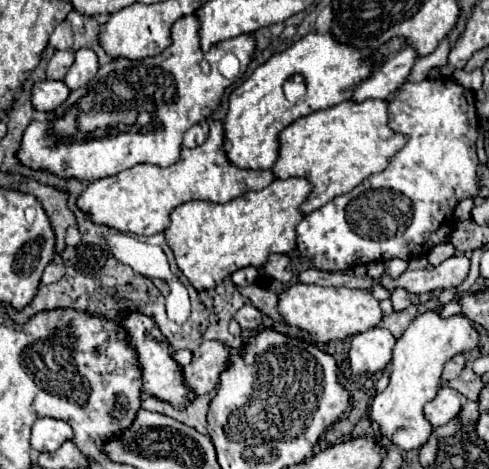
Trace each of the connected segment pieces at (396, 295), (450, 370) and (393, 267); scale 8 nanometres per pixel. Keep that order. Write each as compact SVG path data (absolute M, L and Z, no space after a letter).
M398 288L398 290L394 290L392 292L392 306L394 306L394 312L402 312L402 310L406 310L410 304L412 304L412 298L410 298L410 294L406 292L406 290L402 290L402 288Z
M456 354L456 356L454 356L454 358L444 366L442 380L444 380L444 382L448 382L448 380L456 378L456 376L462 372L462 368L464 368L464 356L462 356L462 354Z
M386 260L386 262L384 262L384 270L386 270L392 278L400 276L406 268L408 268L408 262L406 262L406 260Z

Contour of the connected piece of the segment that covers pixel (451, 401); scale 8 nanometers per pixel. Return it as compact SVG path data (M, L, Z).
M440 388L436 398L424 406L424 416L432 424L432 428L438 428L456 418L460 408L462 396L452 388Z

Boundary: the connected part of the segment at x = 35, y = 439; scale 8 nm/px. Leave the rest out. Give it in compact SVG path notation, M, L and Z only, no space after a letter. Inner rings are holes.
M38 418L32 426L32 448L38 452L54 452L64 440L72 440L72 426L56 418Z

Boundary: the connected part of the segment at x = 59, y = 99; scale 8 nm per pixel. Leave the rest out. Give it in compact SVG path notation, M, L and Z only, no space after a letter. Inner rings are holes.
M42 80L32 86L32 106L40 112L52 112L68 98L68 94L70 90L64 82Z

